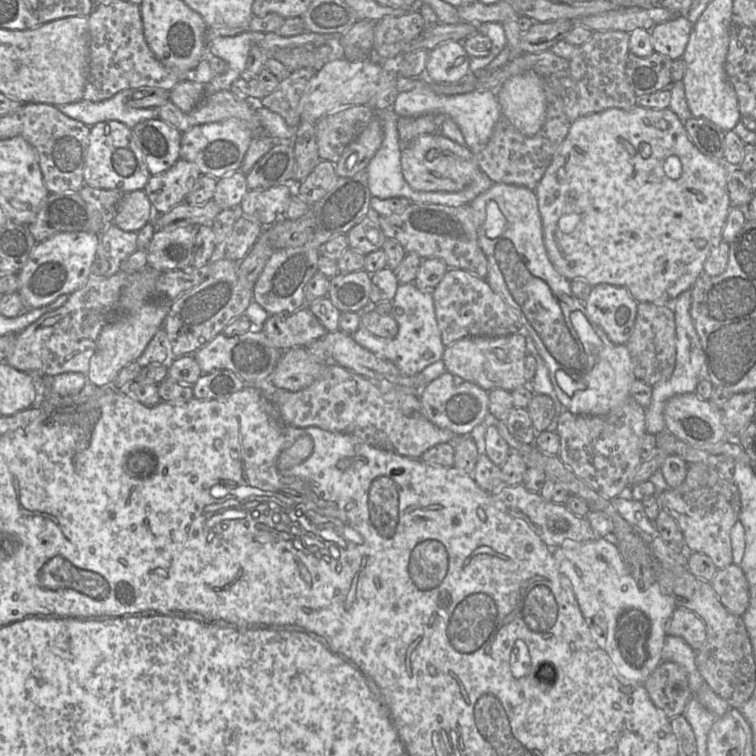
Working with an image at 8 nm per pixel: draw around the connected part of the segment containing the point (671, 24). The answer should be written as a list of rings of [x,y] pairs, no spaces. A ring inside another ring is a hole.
[[[685,15],[655,25],[650,31],[654,51],[672,60],[681,58],[689,41],[693,24]]]

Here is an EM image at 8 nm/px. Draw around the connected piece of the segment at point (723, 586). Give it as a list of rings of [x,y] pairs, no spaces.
[[[734,563],[718,569],[711,585],[724,607],[742,617],[749,605],[749,584],[739,565]]]

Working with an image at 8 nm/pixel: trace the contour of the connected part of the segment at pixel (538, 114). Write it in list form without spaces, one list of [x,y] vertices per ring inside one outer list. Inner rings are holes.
[[[534,71],[508,78],[496,91],[501,114],[523,135],[534,136],[546,119],[543,78]]]

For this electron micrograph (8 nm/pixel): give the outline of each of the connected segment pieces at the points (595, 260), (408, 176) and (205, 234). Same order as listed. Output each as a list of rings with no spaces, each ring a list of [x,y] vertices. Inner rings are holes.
[[[636,105],[630,109],[609,108],[601,112],[589,114],[587,116],[576,117],[572,121],[569,132],[564,141],[562,142],[556,156],[547,168],[541,181],[535,189],[535,193],[538,200],[538,208],[542,220],[544,245],[551,263],[553,264],[555,269],[568,280],[579,278],[587,281],[591,286],[606,283],[625,287],[630,293],[630,295],[637,302],[670,303],[674,301],[682,292],[692,288],[697,278],[702,273],[704,273],[704,264],[711,249],[717,244],[719,244],[721,240],[723,240],[722,231],[726,223],[726,218],[729,212],[729,208],[731,206],[731,201],[726,186],[727,171],[725,167],[721,165],[719,160],[720,159],[711,159],[698,150],[698,148],[693,144],[693,142],[689,138],[684,127],[684,123],[680,121],[678,116],[670,108],[651,109]]]
[[[440,132],[420,135],[402,146],[402,174],[409,186],[417,191],[458,192],[467,187],[481,171],[474,152]]]
[[[191,224],[172,230],[156,230],[147,249],[147,266],[158,271],[199,268],[217,256],[210,224]]]

